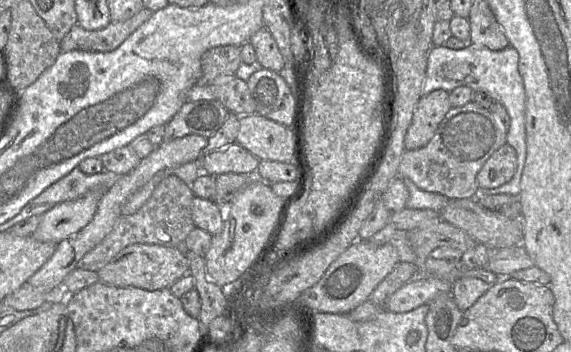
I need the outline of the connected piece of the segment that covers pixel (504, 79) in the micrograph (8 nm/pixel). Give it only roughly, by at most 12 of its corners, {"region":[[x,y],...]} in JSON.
{"region":[[433,46],[421,96],[459,86],[483,91],[510,117],[518,189],[527,154],[519,54]]}

